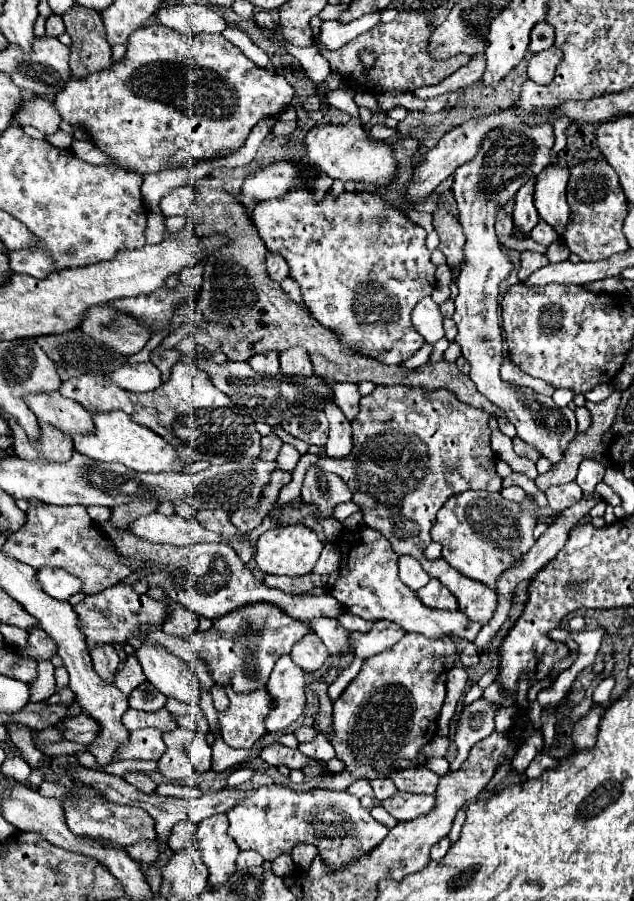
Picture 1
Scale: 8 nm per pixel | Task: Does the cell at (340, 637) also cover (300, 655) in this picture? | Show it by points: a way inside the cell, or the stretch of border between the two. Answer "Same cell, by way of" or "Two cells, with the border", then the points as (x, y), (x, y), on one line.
Two cells, with the border (311, 632), (314, 632), (314, 634), (316, 634), (316, 636), (320, 638), (322, 644), (324, 644), (325, 649), (328, 651), (329, 655)

